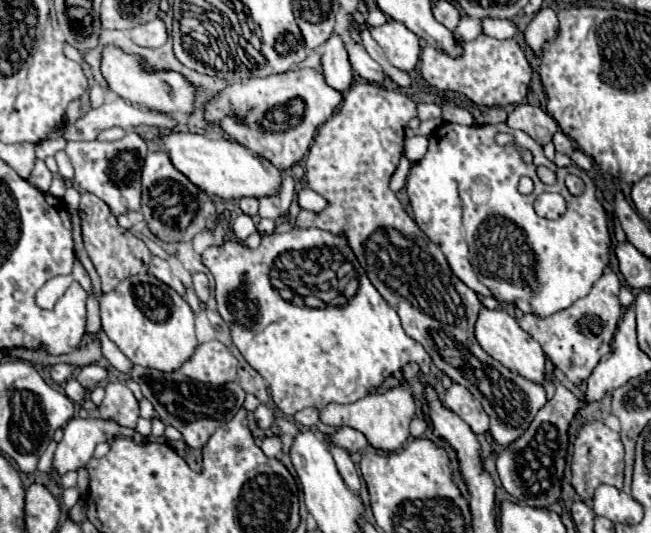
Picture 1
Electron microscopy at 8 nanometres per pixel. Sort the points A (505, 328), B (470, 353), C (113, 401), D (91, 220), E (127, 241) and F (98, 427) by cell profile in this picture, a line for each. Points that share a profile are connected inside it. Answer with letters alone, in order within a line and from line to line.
A
B
C
D E
F

